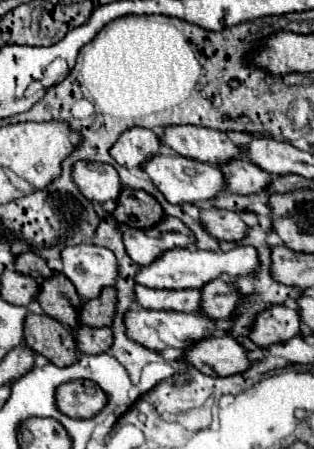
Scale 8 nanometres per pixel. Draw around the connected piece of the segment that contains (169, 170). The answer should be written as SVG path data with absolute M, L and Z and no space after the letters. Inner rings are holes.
M160 153L152 155L150 159L144 161L142 171L148 173L154 187L166 197L166 201L174 203L174 205L214 199L216 193L224 185L222 171L216 165L200 163L200 161L194 161L194 159L188 159L188 157L180 157L180 155L160 155Z

